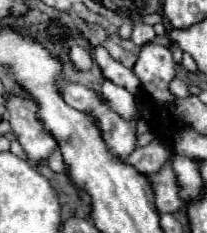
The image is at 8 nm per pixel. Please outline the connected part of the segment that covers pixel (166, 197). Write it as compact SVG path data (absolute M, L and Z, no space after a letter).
M170 162L164 164L164 168L154 174L154 176L148 176L152 186L154 186L154 192L156 192L156 208L160 212L176 212L176 210L184 210L184 202L180 200L178 196L178 182L174 178L174 172L170 168Z

